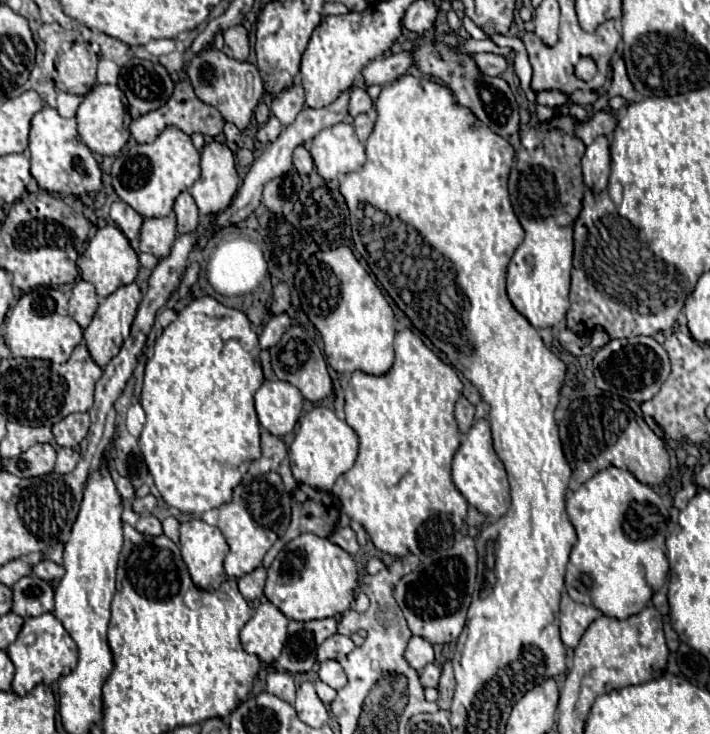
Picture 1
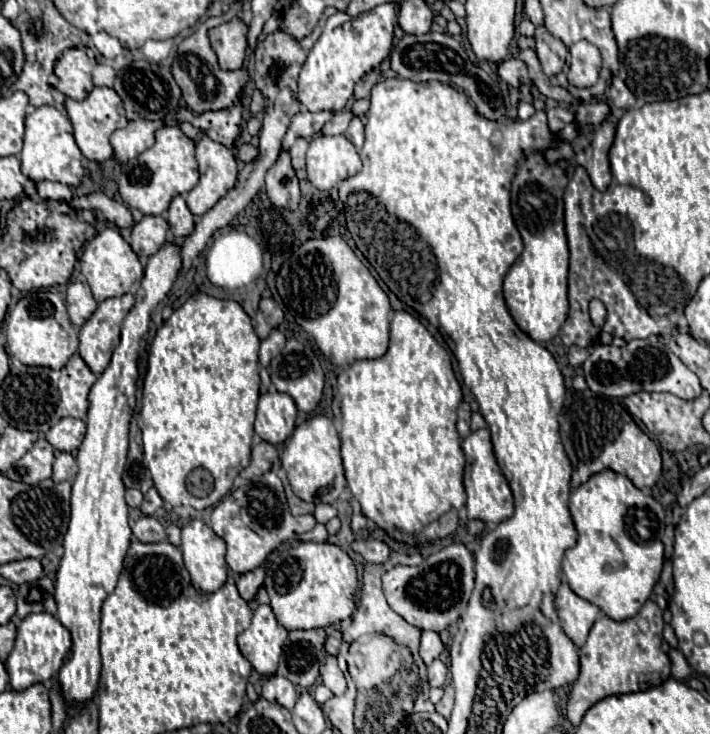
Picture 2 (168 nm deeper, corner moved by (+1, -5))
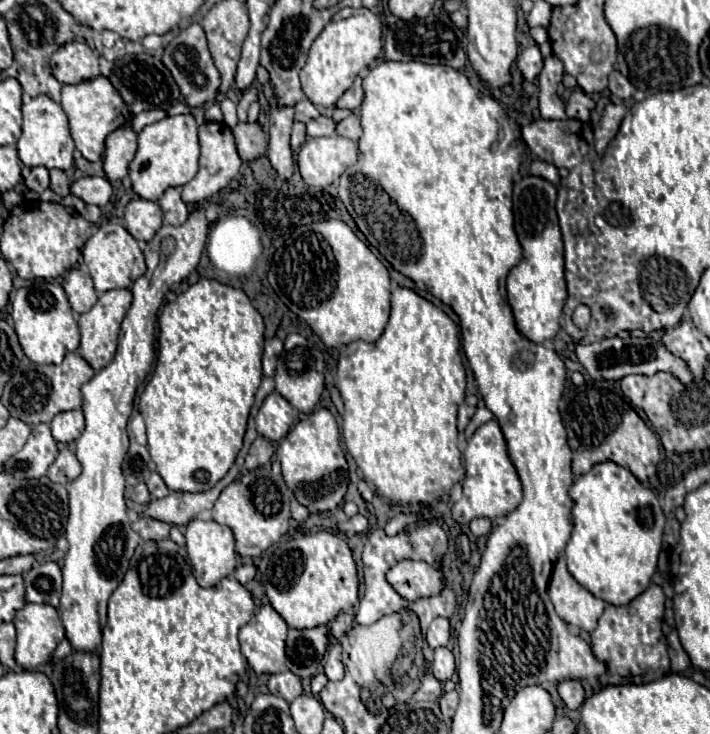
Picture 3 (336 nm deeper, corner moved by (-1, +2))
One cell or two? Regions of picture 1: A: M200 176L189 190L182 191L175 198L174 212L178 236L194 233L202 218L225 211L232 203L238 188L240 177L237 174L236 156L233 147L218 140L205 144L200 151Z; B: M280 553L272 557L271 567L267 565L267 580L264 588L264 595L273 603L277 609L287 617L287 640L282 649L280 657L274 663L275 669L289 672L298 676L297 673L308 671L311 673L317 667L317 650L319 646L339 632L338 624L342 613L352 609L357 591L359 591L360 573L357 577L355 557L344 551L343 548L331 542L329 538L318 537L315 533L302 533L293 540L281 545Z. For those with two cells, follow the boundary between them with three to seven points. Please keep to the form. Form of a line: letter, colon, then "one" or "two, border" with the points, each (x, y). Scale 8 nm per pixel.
A: two, border (188, 190), (195, 204), (202, 217)
B: two, border (336, 618), (325, 617), (310, 620), (290, 618), (288, 620)

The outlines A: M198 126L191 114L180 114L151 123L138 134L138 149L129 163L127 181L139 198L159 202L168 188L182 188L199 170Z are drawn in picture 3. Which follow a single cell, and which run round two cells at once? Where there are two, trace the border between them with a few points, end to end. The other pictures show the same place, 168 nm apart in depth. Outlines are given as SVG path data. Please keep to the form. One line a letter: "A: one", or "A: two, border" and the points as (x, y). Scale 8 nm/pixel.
A: one

